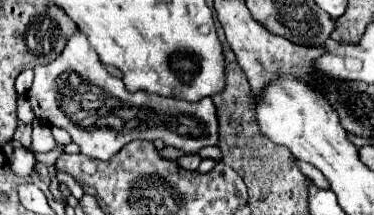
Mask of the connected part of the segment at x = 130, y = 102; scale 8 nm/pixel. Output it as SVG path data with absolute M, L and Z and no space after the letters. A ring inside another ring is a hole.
M81 31L69 39L65 51L53 63L45 67L39 65L33 71L35 79L27 91L27 99L35 117L65 129L73 143L79 145L79 151L91 159L107 161L135 139L161 139L185 153L197 153L205 145L219 145L217 113L209 97L201 99L201 103L187 103L143 91L129 93L121 79L101 67L97 53ZM81 83L87 85L87 89L81 91ZM81 95L85 95L85 99L81 99Z

